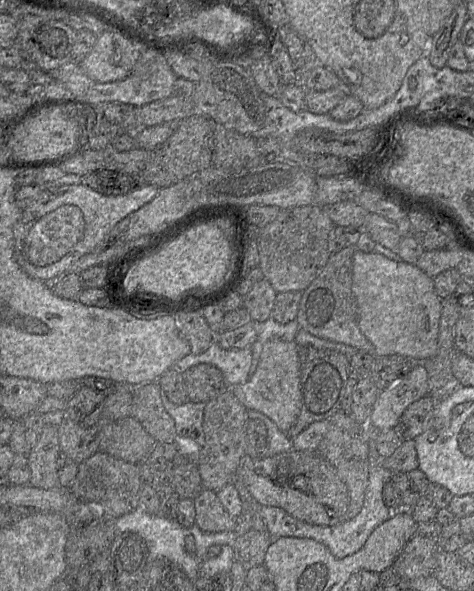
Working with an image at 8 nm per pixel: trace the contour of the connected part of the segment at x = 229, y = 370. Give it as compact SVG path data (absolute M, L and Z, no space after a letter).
M211 344L201 354L189 353L172 368L184 372L191 366L199 363L210 363L216 366L223 374L226 388L244 384L249 379L249 370L252 364L251 347L242 349L225 349L219 344Z

